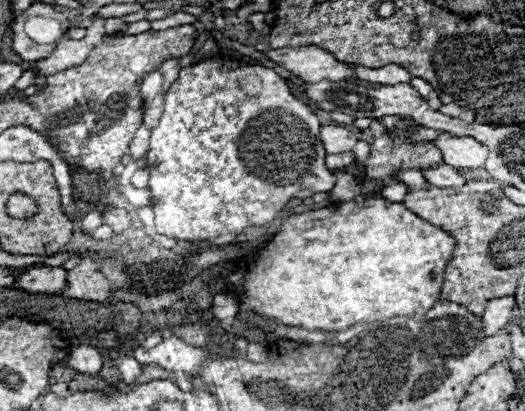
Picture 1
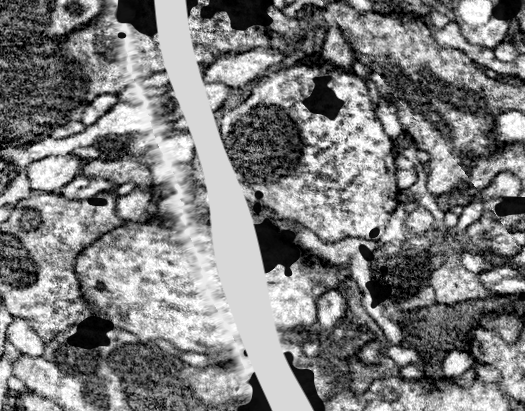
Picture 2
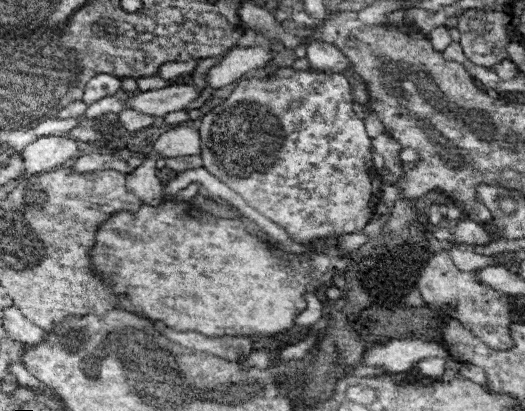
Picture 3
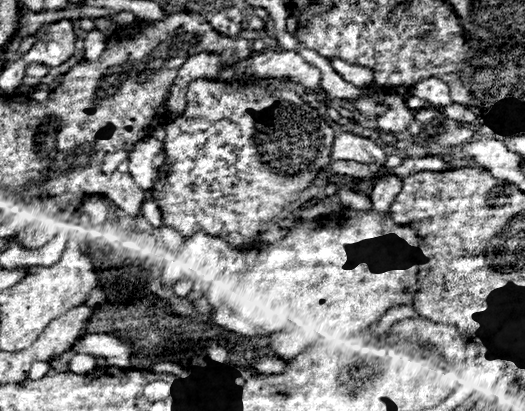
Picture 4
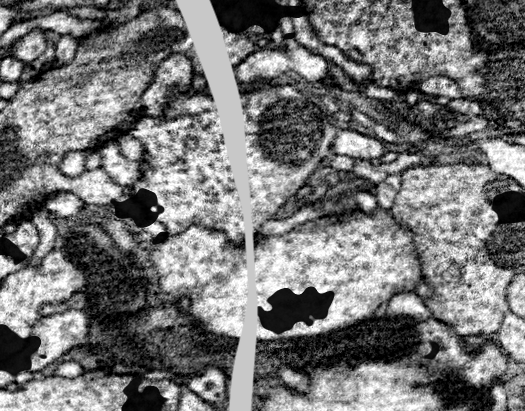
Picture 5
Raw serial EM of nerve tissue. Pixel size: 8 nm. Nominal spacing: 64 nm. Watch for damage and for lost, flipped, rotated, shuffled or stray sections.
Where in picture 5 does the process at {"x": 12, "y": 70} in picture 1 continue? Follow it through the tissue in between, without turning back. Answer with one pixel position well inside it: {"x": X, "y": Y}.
{"x": 9, "y": 71}

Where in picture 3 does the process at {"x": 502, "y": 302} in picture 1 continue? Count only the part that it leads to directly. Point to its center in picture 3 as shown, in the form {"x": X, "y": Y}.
{"x": 18, "y": 327}

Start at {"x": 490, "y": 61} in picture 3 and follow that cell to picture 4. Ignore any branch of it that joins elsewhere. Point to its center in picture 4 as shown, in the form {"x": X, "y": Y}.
{"x": 52, "y": 49}

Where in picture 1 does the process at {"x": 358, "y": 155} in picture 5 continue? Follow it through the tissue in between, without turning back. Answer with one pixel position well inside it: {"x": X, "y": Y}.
{"x": 336, "y": 140}

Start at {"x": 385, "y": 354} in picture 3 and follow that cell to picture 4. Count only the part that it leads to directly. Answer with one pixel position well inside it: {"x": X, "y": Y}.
{"x": 118, "y": 354}

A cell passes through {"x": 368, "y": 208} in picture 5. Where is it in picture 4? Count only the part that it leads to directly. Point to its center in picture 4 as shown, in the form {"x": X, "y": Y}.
{"x": 356, "y": 202}

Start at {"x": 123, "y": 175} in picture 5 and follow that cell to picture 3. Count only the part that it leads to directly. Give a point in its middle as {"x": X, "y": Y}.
{"x": 383, "y": 145}

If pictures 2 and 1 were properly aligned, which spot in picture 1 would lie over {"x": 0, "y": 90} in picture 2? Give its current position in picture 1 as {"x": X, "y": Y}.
{"x": 524, "y": 72}

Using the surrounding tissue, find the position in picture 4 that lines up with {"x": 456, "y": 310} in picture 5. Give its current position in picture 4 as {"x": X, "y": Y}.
{"x": 451, "y": 316}

